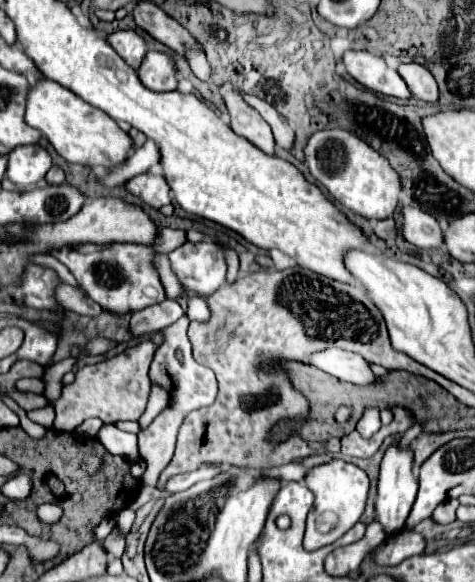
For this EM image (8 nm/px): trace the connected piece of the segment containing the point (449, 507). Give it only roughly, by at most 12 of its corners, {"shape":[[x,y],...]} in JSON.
{"shape":[[457,499],[441,503],[431,519],[441,525],[455,521]]}

